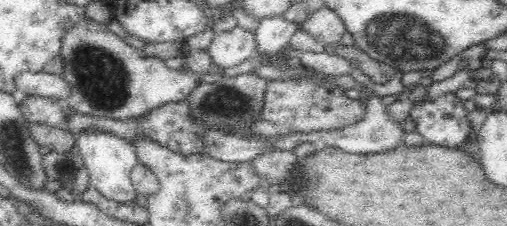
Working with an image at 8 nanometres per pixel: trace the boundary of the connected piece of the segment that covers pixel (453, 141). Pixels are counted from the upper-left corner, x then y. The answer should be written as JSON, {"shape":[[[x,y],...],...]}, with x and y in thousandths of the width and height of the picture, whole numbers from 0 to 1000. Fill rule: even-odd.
{"shape":[[[893,407],[872,416],[852,451],[815,465],[807,509],[821,549],[819,584],[842,637],[903,655],[931,593],[915,451]]]}

